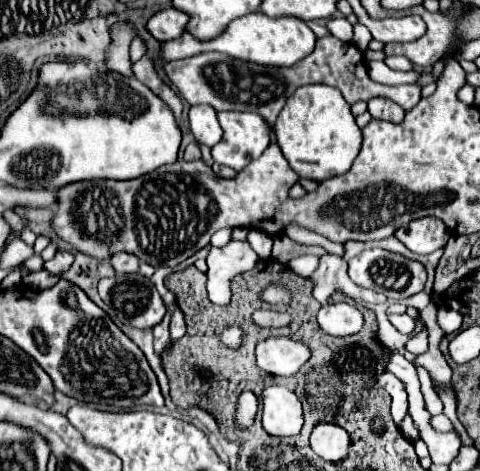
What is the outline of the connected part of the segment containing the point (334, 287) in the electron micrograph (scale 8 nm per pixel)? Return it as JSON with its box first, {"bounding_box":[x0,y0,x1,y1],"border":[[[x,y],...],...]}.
{"bounding_box":[309,253,384,303],"border":[[[327,253],[320,258],[317,269],[309,277],[314,285],[314,299],[326,303],[334,293],[344,293],[348,297],[360,299],[362,303],[382,303],[384,295],[358,287],[348,276],[348,264],[339,256]]]}

